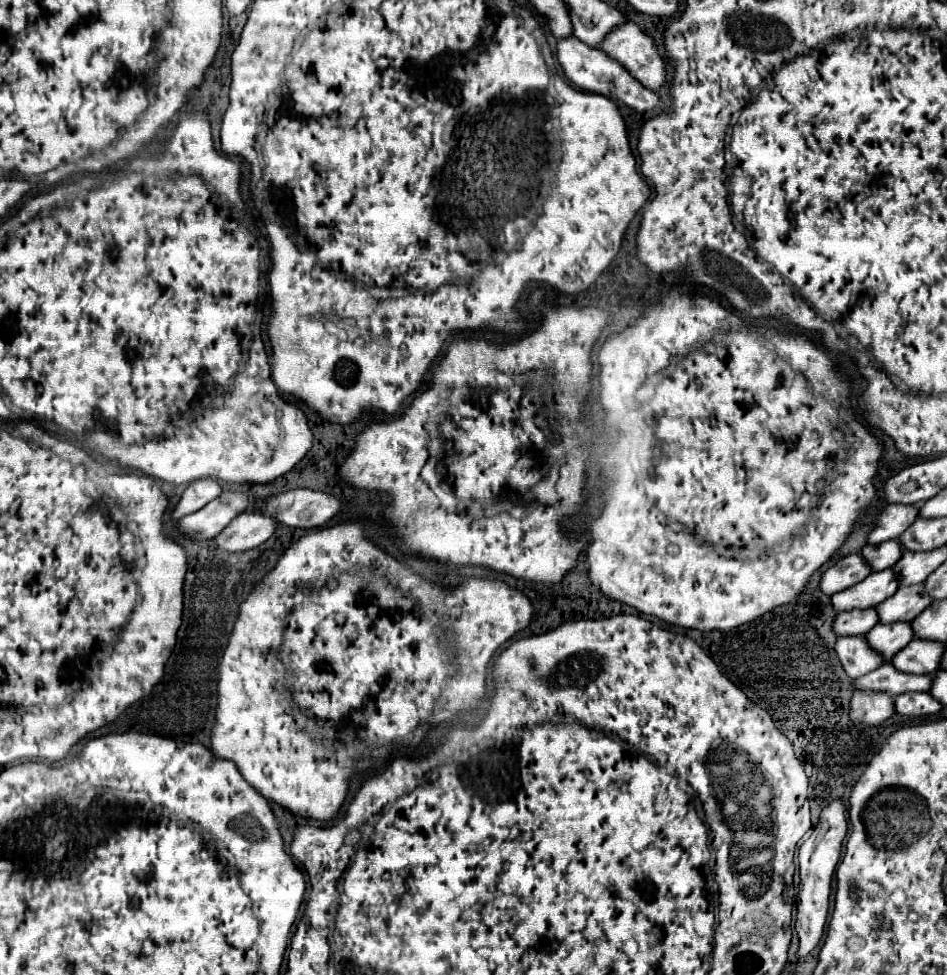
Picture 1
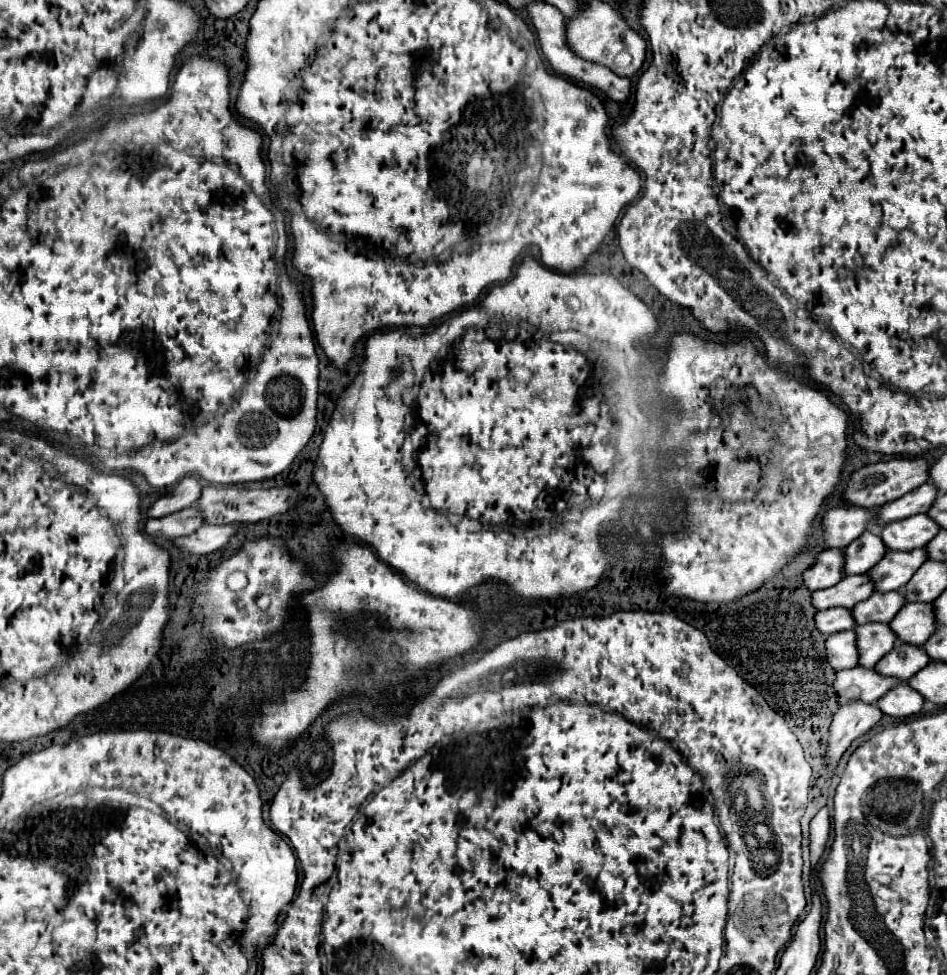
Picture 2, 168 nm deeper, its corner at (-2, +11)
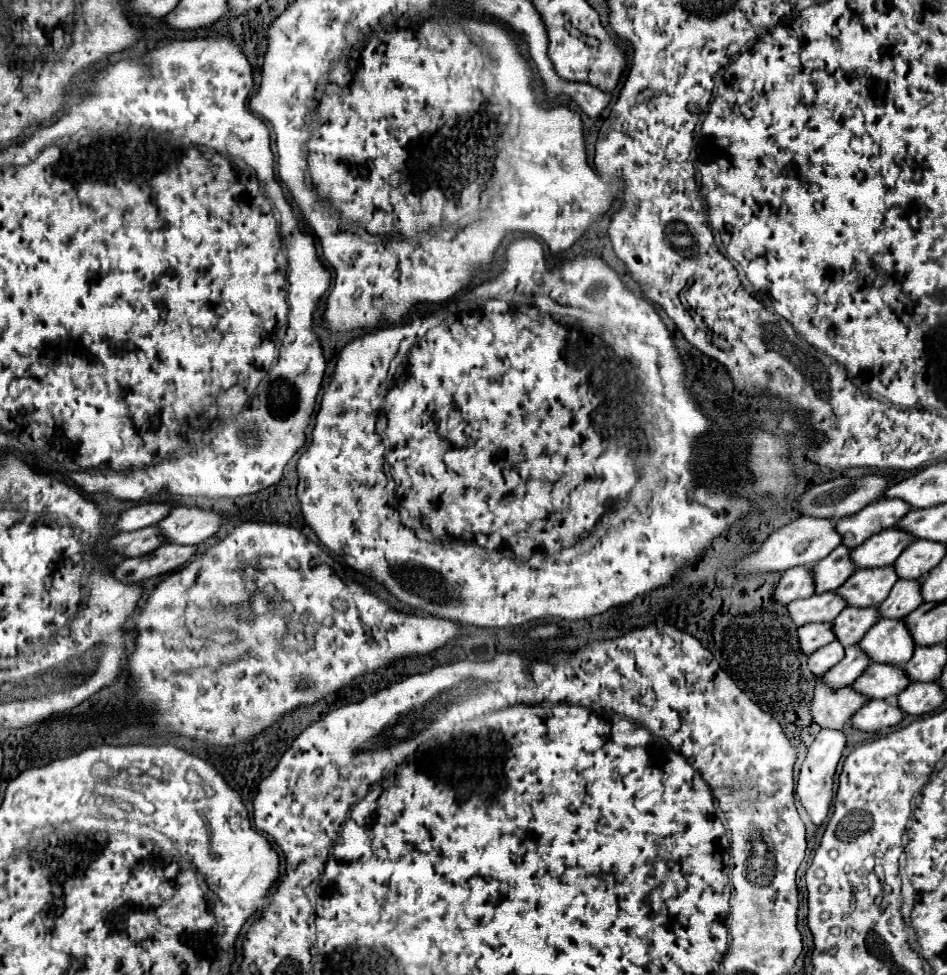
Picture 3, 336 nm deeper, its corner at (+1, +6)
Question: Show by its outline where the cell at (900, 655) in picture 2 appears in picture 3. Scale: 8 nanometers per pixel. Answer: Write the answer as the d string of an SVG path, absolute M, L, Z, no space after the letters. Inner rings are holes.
M872 663L854 683L852 687L870 697L870 699L892 699L904 687L908 687L908 679L904 679L904 669L900 667L884 667L884 663Z

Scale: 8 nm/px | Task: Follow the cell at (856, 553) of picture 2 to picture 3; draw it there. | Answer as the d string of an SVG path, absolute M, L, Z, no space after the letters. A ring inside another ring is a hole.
M840 545L826 559L812 567L816 579L816 593L834 591L844 585L844 581L848 581L848 577L856 571L856 565L852 563L852 559L848 559L850 553L852 549Z

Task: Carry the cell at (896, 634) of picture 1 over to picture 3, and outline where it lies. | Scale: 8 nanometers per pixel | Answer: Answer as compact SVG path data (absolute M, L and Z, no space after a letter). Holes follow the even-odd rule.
M852 645L852 647L846 647L846 657L838 665L834 665L826 675L816 677L816 679L818 679L818 683L820 681L828 683L832 689L846 687L852 681L856 681L870 663L872 661L868 659L868 655L864 655L864 651L860 651L858 645Z

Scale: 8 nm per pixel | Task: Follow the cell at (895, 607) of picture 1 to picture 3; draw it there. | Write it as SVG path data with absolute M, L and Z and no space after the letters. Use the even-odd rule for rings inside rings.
M846 607L836 619L834 619L834 633L836 639L848 647L858 643L866 631L880 619L880 611L874 607Z

